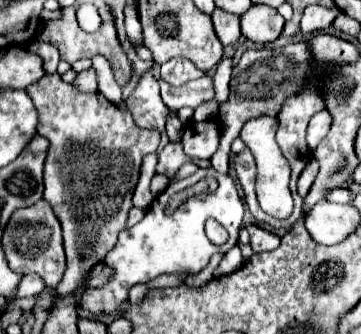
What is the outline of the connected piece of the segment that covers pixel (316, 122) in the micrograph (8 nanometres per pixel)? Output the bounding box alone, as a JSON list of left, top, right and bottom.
[306,110,332,150]

